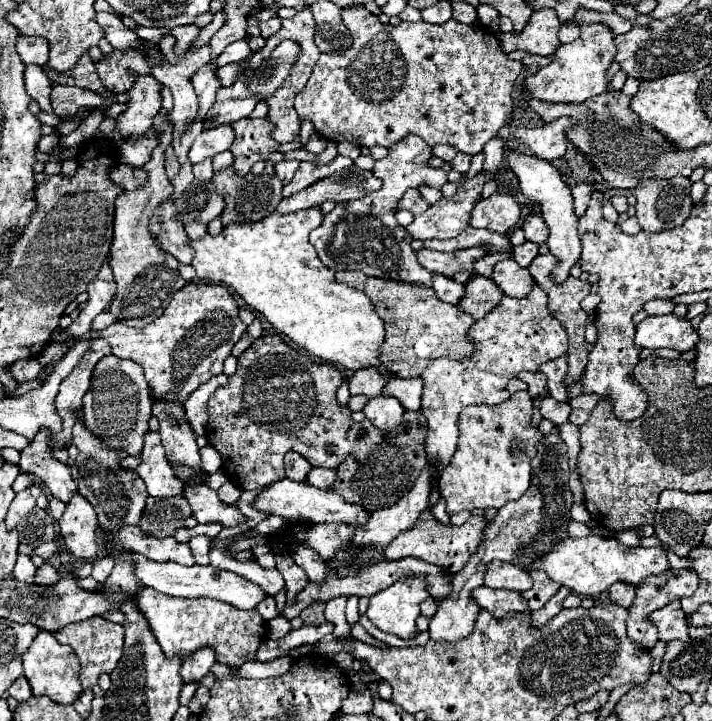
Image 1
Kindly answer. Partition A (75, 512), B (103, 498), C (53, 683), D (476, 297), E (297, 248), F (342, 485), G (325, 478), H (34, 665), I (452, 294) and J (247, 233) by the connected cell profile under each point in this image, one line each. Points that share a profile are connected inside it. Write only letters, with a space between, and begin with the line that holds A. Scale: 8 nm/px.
A
B
C H
D
E J
F
G
I

